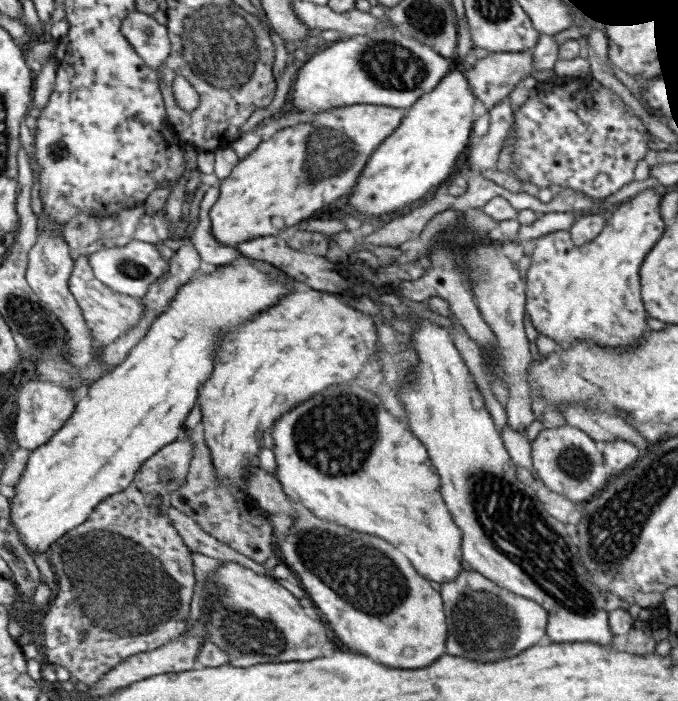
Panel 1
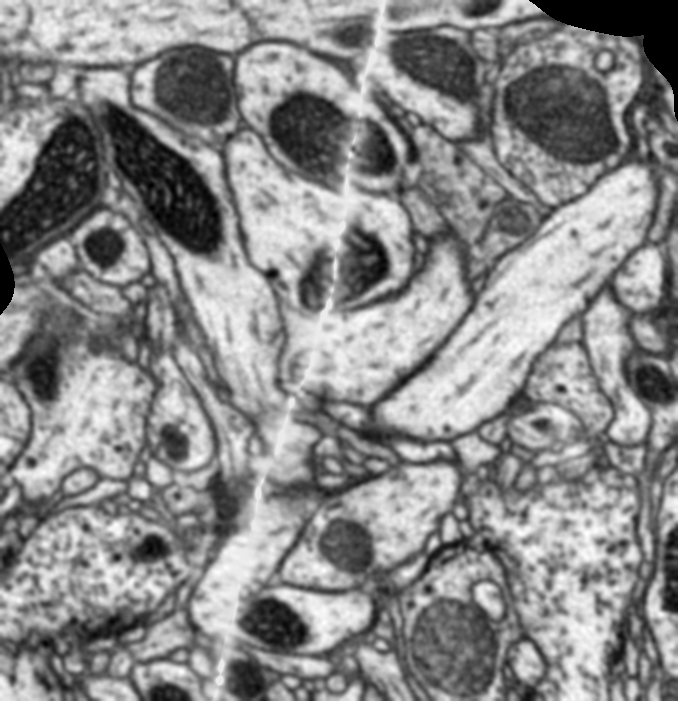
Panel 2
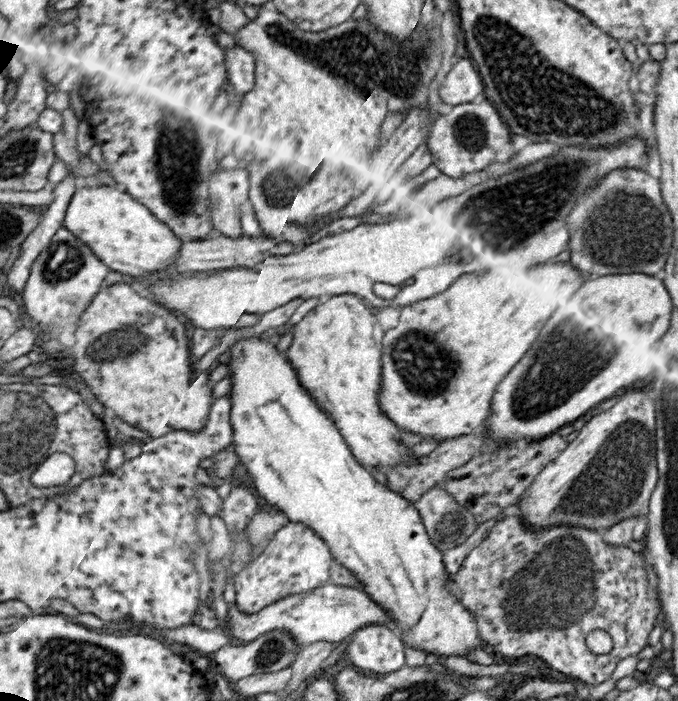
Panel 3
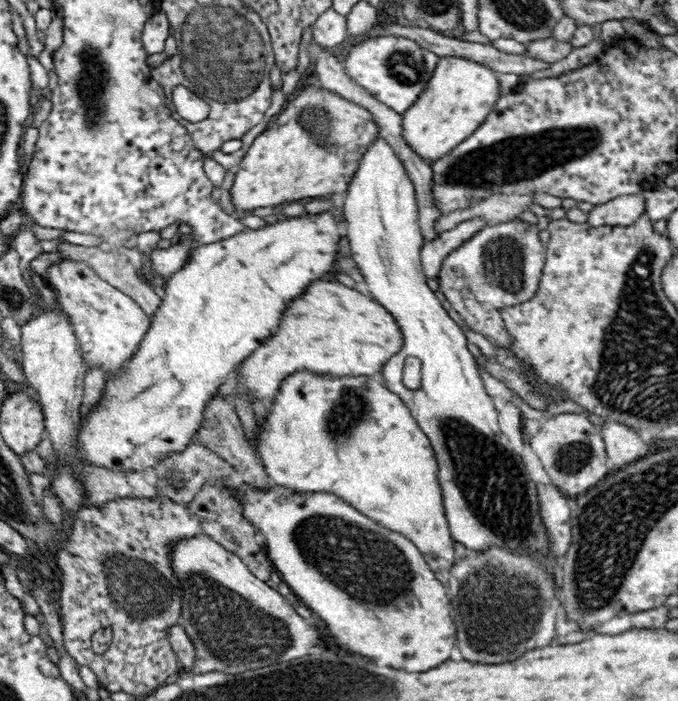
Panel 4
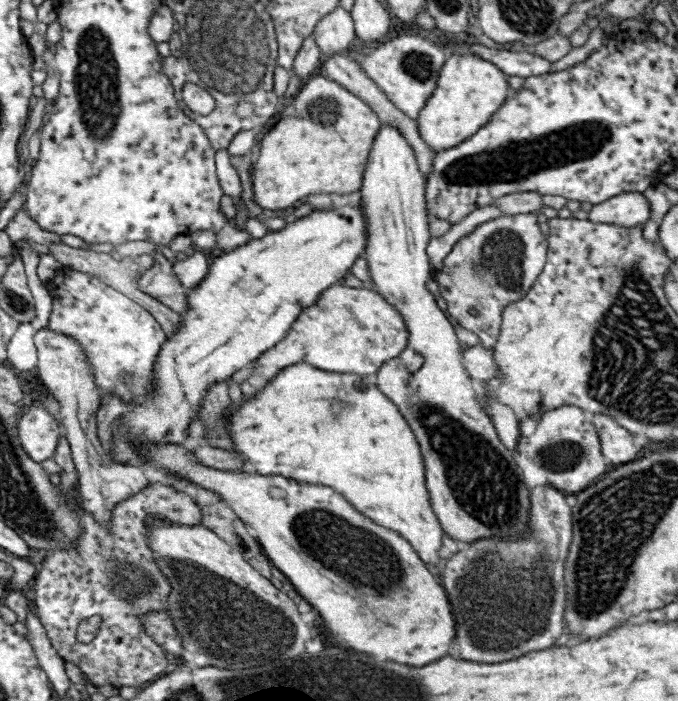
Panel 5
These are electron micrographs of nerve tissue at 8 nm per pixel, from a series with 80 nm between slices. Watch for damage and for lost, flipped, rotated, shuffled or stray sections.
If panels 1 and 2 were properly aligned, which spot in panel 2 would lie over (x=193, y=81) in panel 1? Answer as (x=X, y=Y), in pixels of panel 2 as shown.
(x=483, y=614)

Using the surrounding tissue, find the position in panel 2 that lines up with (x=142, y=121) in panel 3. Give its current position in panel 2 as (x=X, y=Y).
(x=116, y=585)

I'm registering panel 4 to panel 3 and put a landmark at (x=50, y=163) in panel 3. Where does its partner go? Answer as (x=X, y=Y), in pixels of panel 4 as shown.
(x=510, y=40)

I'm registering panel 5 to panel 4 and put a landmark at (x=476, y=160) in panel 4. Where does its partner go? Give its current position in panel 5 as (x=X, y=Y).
(x=479, y=160)

